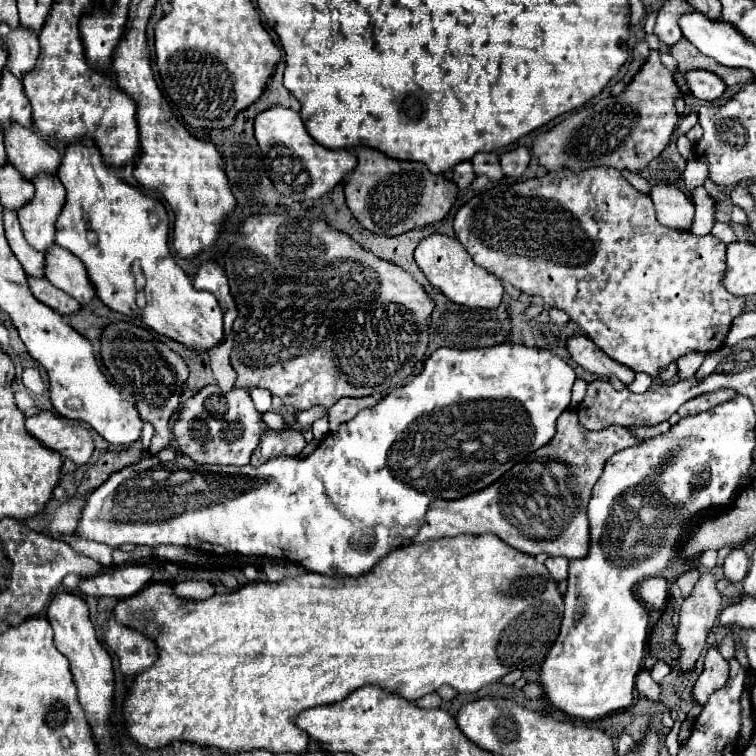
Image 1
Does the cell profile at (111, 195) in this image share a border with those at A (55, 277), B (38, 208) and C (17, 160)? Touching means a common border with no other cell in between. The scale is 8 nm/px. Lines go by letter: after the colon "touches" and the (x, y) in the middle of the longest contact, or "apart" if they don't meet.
A: touches (82, 263)
B: touches (62, 206)
C: touches (60, 165)

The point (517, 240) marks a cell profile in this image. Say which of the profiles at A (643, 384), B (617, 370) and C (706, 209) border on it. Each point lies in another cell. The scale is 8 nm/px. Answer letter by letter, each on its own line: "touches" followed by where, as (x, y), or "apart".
A: touches (646, 373)
B: touches (606, 353)
C: touches (698, 234)

